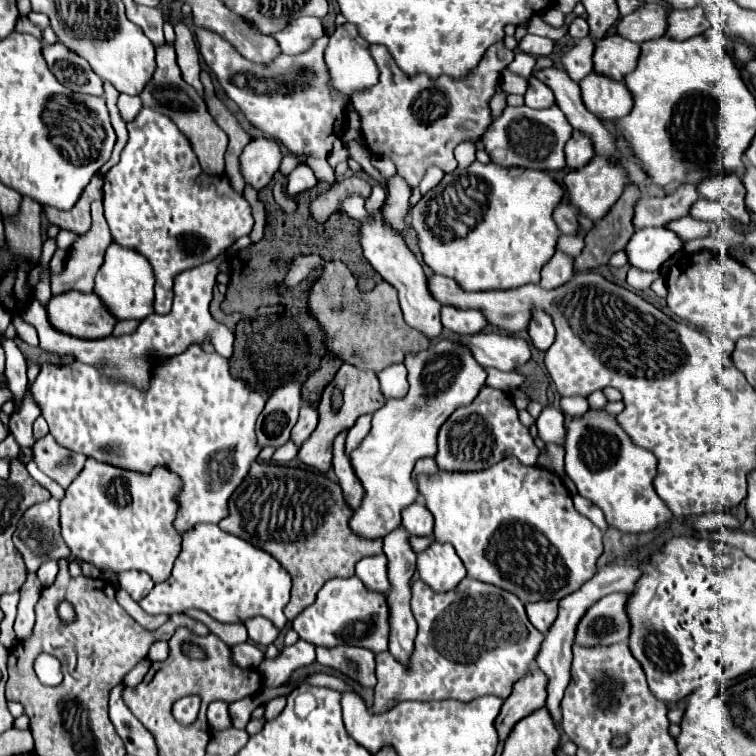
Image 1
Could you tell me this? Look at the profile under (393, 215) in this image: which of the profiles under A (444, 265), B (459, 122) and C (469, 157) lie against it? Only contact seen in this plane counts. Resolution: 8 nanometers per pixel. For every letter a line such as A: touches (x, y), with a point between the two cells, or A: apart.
A: touches (408, 218)
B: touches (404, 178)
C: apart

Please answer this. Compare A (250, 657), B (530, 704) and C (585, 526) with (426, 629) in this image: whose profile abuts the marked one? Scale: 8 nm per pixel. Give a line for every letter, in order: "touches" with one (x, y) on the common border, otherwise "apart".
A: apart
B: touches (515, 682)
C: touches (497, 586)

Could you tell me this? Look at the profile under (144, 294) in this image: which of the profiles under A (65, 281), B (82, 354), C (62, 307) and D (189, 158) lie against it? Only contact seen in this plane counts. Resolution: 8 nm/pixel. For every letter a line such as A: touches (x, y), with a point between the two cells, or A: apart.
A: touches (101, 265)
B: touches (147, 316)
C: touches (105, 303)
D: touches (149, 262)

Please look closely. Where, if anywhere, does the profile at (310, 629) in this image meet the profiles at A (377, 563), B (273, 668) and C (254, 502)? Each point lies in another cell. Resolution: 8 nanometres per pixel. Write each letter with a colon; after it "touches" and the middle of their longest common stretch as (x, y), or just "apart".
A: touches (367, 587)
B: touches (308, 641)
C: touches (319, 591)

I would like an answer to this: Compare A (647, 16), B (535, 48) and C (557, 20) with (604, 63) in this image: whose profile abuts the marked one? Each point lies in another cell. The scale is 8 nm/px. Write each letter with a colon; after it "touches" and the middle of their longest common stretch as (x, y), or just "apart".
A: touches (628, 38)
B: apart
C: apart

